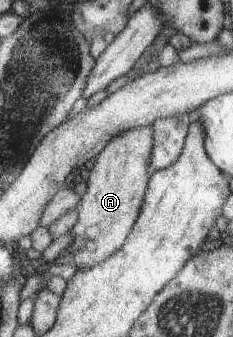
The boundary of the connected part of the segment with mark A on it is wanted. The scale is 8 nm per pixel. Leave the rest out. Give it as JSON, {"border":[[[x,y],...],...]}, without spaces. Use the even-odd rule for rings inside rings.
{"border":[[[151,126],[137,127],[128,132],[122,132],[116,136],[104,151],[97,156],[94,168],[90,170],[87,181],[87,190],[80,196],[80,201],[76,206],[77,222],[69,231],[72,236],[72,243],[64,248],[55,259],[56,264],[76,266],[78,268],[91,268],[106,261],[117,249],[120,249],[133,231],[137,217],[141,213],[144,203],[145,193],[148,191],[148,183],[152,177],[151,153],[154,145],[153,128]]]}

